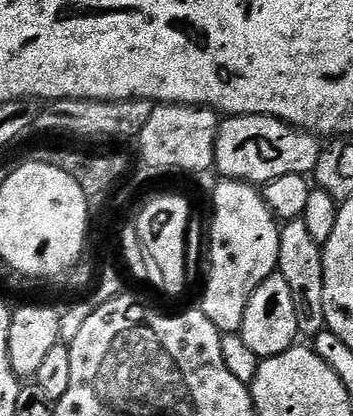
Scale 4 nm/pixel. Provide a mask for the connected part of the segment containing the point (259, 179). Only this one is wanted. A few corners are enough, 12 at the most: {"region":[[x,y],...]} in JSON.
{"region":[[266,113],[221,122],[219,178],[261,187],[313,174],[315,134]]}

